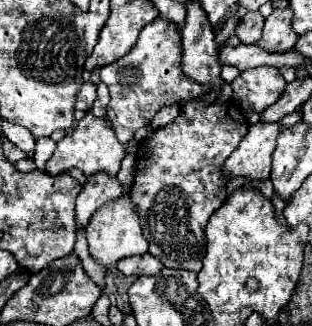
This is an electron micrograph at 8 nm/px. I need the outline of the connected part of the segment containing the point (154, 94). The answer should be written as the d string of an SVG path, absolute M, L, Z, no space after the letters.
M156 18L140 32L138 42L132 50L122 56L120 60L104 66L100 70L100 80L110 90L110 104L108 104L108 120L118 136L118 140L128 146L134 138L134 132L142 126L148 126L154 114L162 106L182 104L186 100L200 98L210 92L204 84L188 78L182 72L182 36L174 22L166 18Z

